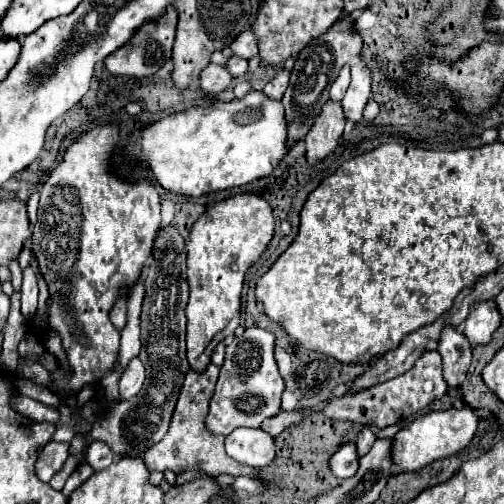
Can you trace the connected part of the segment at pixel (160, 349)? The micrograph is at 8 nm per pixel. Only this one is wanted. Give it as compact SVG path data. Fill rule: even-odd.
M167 226L157 234L145 274L145 298L141 312L143 346L139 352L139 360L147 370L145 386L141 388L141 394L129 400L121 400L117 406L113 406L105 418L93 424L91 430L91 438L105 442L115 454L141 456L149 446L167 434L183 378L189 372L189 362L185 356L185 304L189 298L185 260L187 250L181 234L173 226Z

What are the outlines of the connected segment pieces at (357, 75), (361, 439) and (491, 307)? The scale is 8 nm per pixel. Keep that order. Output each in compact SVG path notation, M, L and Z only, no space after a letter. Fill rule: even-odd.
M359 62L351 68L351 84L347 88L345 98L341 100L343 114L351 122L359 122L363 116L363 108L371 96L371 76L367 74L365 62Z
M365 426L365 428L359 432L359 436L357 436L357 442L355 442L359 458L371 450L373 442L375 442L375 434L373 434L373 430L371 430L369 426Z
M481 302L473 306L469 318L463 324L463 334L469 340L471 346L489 344L493 338L493 332L499 328L501 316L497 312L495 302Z

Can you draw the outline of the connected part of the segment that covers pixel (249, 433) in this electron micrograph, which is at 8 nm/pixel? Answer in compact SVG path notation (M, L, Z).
M237 428L225 438L225 452L253 468L265 468L275 458L275 440L261 428Z

